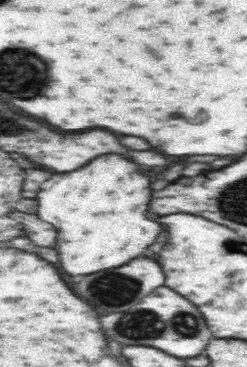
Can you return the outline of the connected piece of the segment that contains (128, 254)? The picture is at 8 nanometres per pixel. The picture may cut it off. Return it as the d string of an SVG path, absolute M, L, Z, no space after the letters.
M105 154L105 158L93 158L89 166L73 170L72 173L54 173L39 189L36 199L37 214L41 221L49 222L57 229L56 249L59 250L59 266L69 276L91 274L105 268L117 268L132 261L143 252L149 252L149 246L161 234L161 224L152 215L149 208L151 202L151 180L141 170L139 164L127 160L121 154Z

